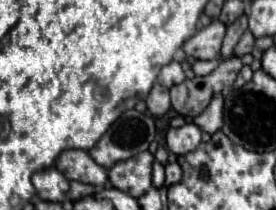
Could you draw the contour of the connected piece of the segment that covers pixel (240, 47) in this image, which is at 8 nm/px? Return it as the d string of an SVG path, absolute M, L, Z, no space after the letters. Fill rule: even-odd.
M244 32L244 36L240 38L240 42L236 44L236 52L234 52L234 56L244 56L244 54L248 54L250 50L252 50L252 44L254 44L254 36L250 34L250 32Z

